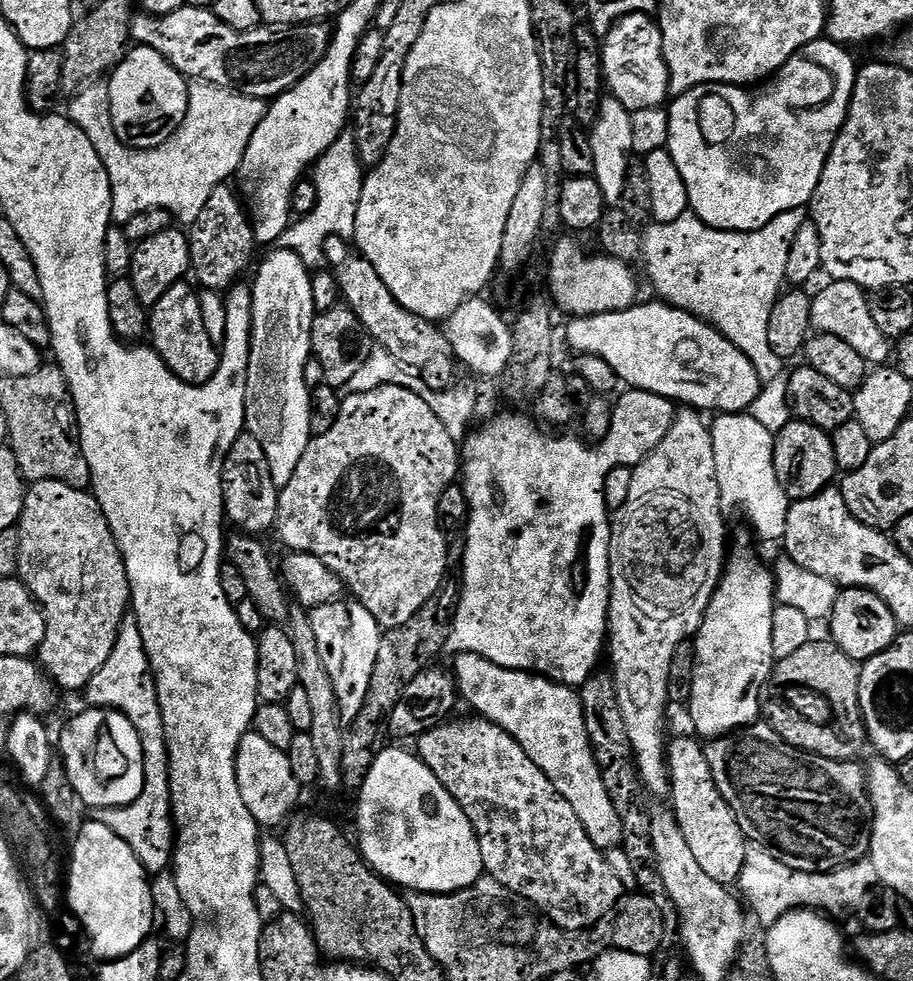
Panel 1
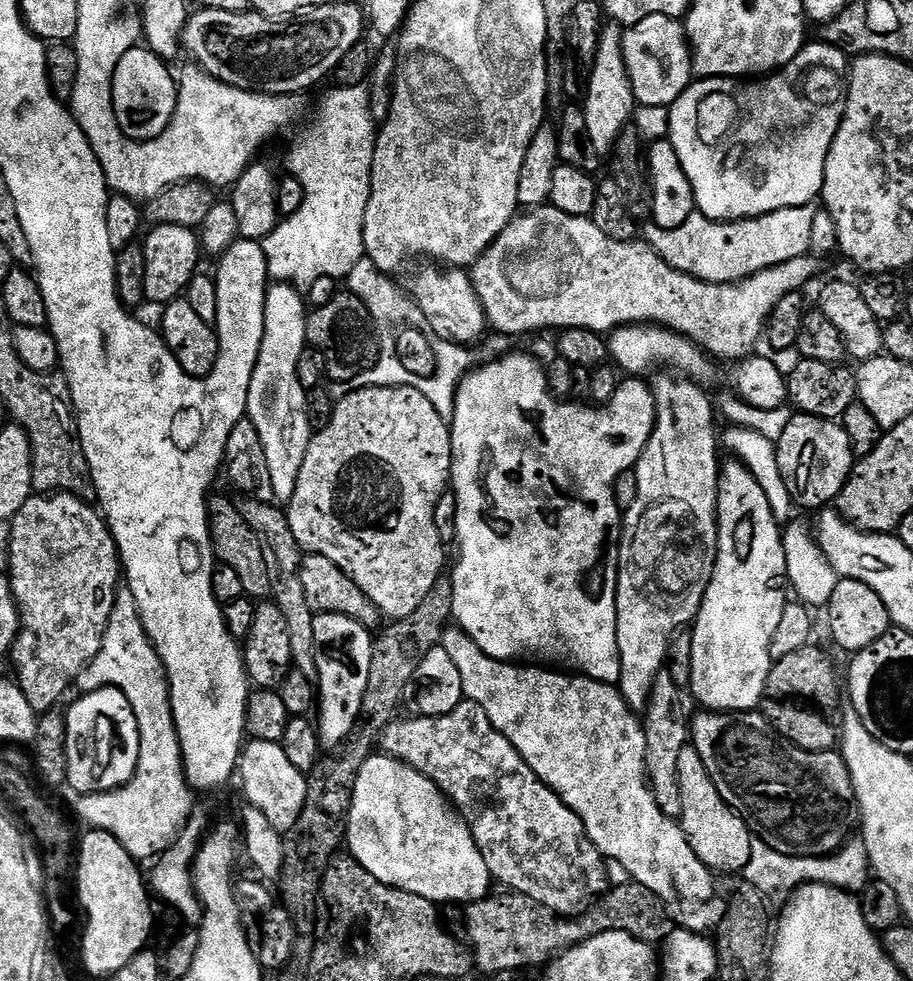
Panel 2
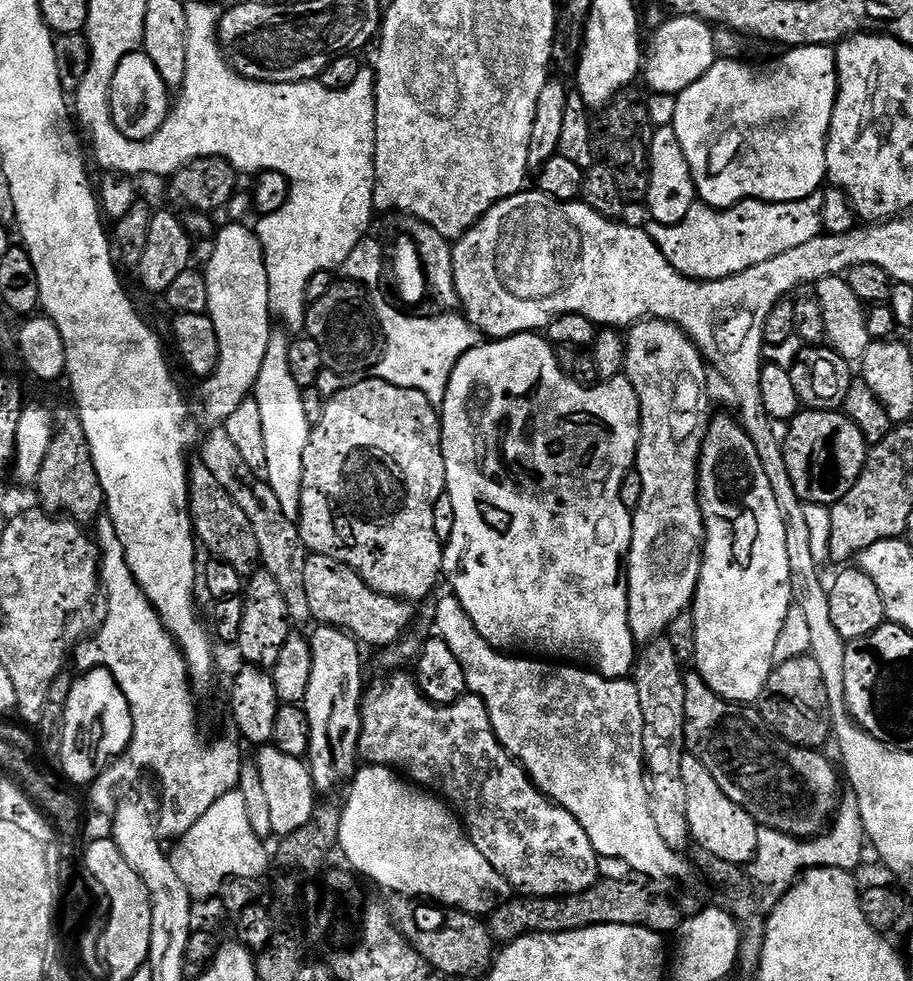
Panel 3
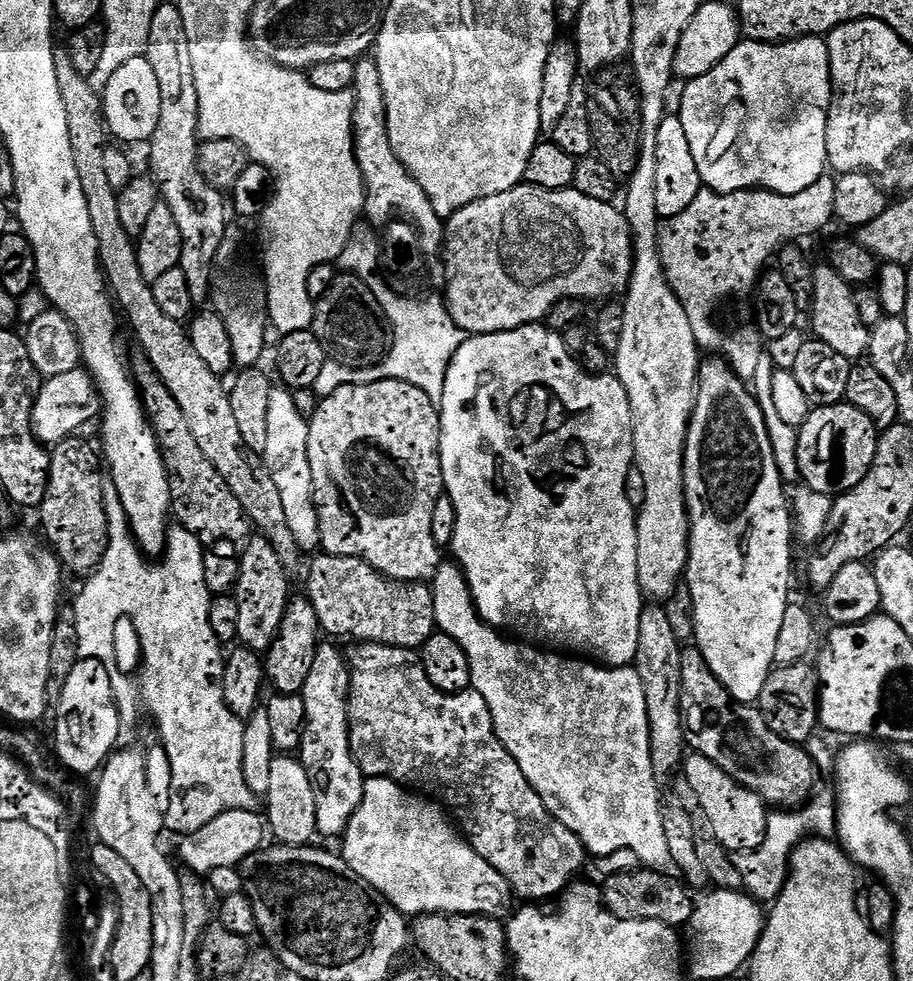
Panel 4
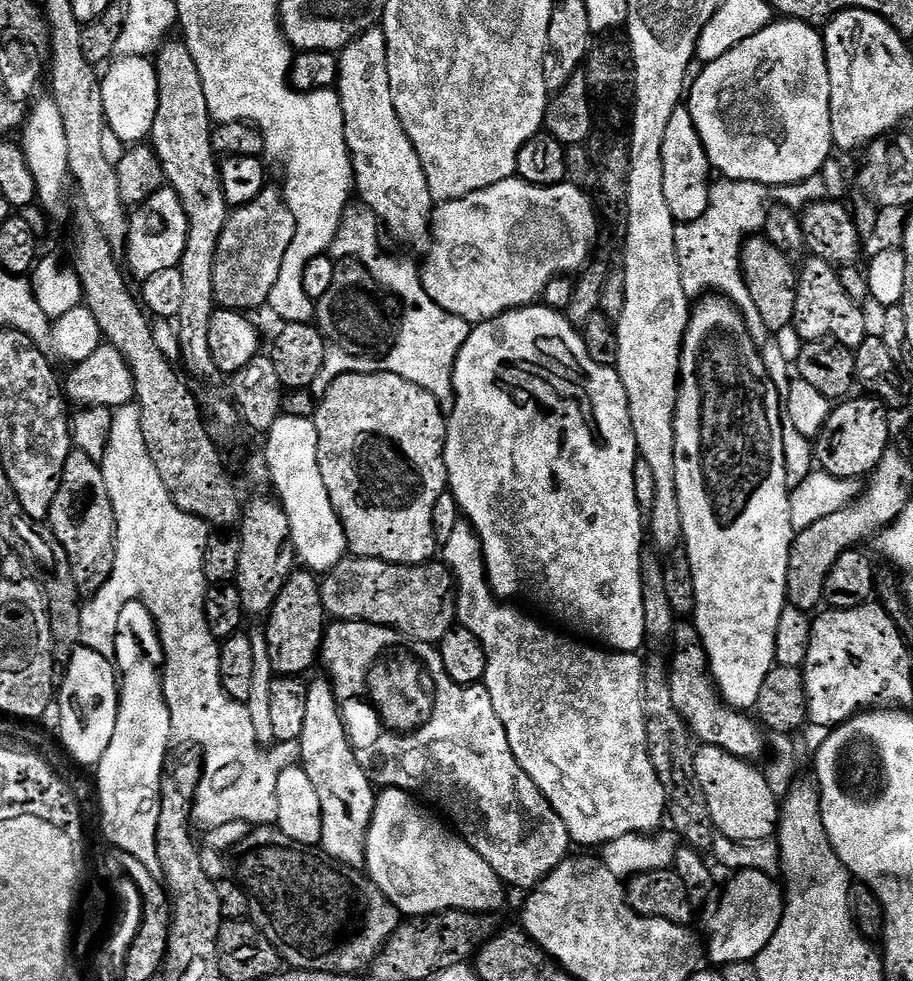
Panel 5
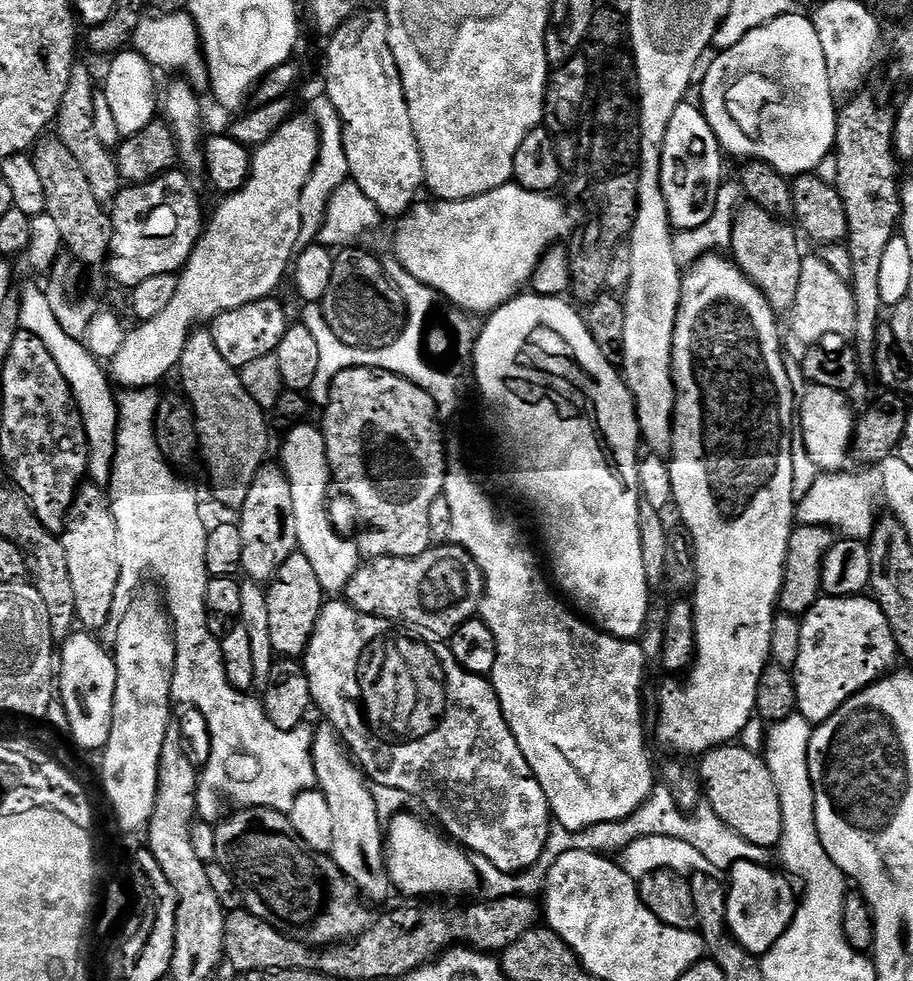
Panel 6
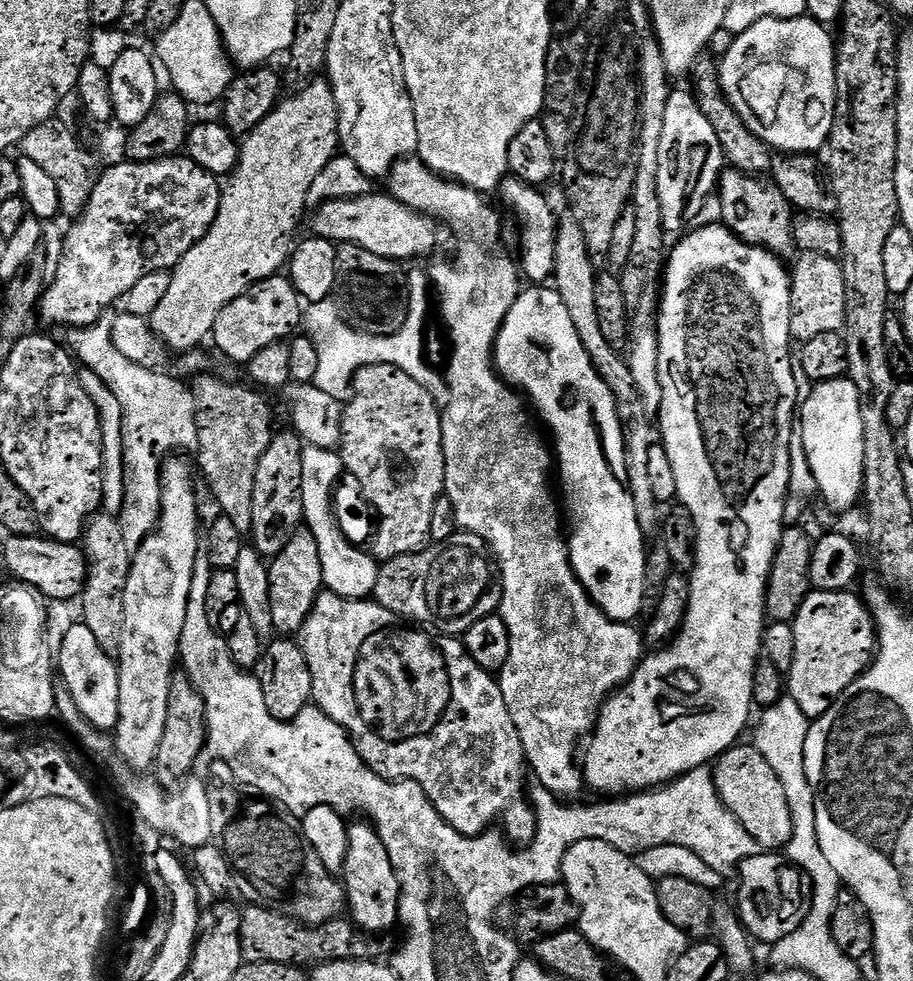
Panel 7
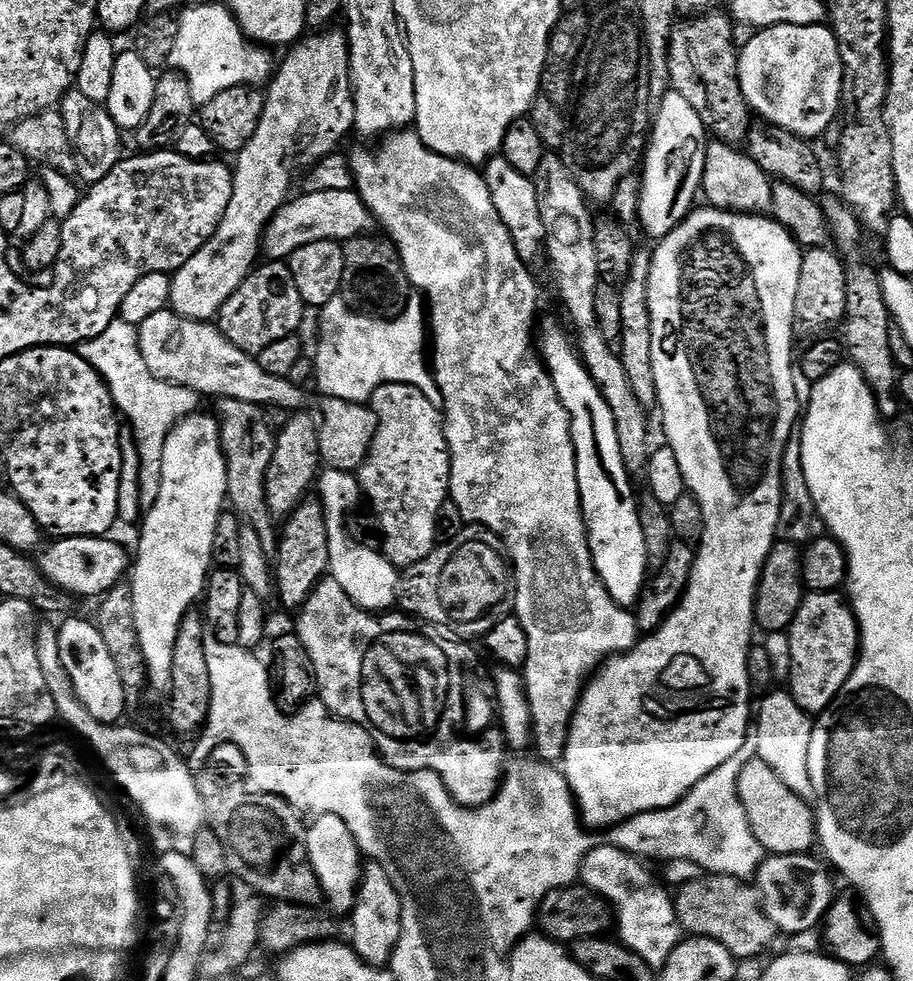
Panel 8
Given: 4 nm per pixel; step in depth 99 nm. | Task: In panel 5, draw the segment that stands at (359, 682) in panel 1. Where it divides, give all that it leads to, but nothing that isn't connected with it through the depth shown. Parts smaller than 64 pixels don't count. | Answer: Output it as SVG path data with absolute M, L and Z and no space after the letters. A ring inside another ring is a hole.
M327 678L311 681L308 684L306 723L302 726L302 734L298 743L300 746L299 763L310 778L310 782L318 794L318 802L322 806L322 838L319 847L322 849L323 855L337 864L343 864L345 868L363 869L365 867L366 838L370 830L378 792L368 775L362 770L356 757L356 749L348 743L348 732L344 729L340 707L336 705L336 691L332 688L331 680Z

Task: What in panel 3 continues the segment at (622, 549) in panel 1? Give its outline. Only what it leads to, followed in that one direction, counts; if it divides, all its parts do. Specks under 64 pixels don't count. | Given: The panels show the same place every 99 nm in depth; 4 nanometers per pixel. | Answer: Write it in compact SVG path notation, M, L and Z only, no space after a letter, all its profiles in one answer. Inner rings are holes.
M649 318L633 324L627 329L626 343L628 357L624 372L629 382L634 386L640 402L640 445L636 451L634 471L642 478L642 502L632 512L632 541L626 557L626 579L628 582L628 617L630 618L630 630L637 645L643 646L650 641L663 637L668 631L670 622L678 618L678 614L689 611L693 600L696 599L696 587L698 578L702 574L702 562L704 561L704 540L707 538L704 529L703 512L700 509L700 460L703 454L704 439L708 433L708 372L706 361L696 346L696 341L684 331L678 324L663 318Z

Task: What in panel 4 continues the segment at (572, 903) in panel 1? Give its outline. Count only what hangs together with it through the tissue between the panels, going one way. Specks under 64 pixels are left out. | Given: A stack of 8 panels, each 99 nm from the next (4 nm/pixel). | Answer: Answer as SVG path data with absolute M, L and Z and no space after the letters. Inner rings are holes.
M360 642L355 647L352 656L350 652L352 689L348 695L348 737L352 747L352 756L358 762L360 771L364 773L365 777L381 776L405 785L409 789L431 794L448 810L451 810L451 808L468 808L468 812L464 812L460 816L461 825L459 824L459 827L463 835L471 844L472 849L482 858L486 858L486 862L490 862L490 866L494 866L494 870L498 870L498 874L502 874L506 878L506 882L512 888L513 893L520 895L521 892L524 896L532 896L535 892L541 892L544 896L550 896L556 891L556 893L563 891L575 877L572 875L584 864L584 856L586 857L584 843L565 824L558 822L558 818L554 818L550 814L550 810L546 810L542 798L532 789L530 782L526 782L526 774L522 774L518 762L514 762L514 758L504 749L502 742L496 736L495 730L492 729L492 715L490 714L490 706L486 706L486 698L482 698L482 694L478 694L474 690L455 694L440 691L426 674L424 661L415 651L407 648L392 648L389 644L375 642Z

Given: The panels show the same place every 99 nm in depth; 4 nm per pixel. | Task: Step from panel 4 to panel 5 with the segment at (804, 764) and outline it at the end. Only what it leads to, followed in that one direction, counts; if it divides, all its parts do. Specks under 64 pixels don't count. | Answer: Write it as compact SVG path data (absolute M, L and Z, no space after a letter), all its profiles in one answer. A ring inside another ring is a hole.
M677 623L672 629L671 644L672 654L670 653L670 659L667 661L670 693L673 704L688 724L691 735L697 741L700 739L701 745L718 746L718 750L726 750L726 754L732 754L740 760L755 761L755 756L760 756L763 752L764 756L766 736L761 725L747 711L730 708L725 704L717 689L716 679L712 676L712 667L708 664L702 634L697 630L695 623Z

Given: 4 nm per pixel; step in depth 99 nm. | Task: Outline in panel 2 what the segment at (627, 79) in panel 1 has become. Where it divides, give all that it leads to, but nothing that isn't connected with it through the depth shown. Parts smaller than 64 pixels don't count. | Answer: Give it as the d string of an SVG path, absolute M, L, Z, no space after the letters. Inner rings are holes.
M665 16L642 18L624 32L624 57L637 105L669 107L693 83L688 33L681 21Z

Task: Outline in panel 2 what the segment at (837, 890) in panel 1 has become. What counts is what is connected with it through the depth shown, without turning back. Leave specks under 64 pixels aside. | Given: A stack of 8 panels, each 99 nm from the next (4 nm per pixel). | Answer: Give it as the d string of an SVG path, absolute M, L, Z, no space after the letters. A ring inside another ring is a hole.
M861 837L849 839L845 845L830 856L790 856L773 850L764 840L753 839L751 846L751 862L744 868L743 877L765 895L774 892L793 891L803 883L834 885L846 892L858 894L863 891L870 880L868 851Z

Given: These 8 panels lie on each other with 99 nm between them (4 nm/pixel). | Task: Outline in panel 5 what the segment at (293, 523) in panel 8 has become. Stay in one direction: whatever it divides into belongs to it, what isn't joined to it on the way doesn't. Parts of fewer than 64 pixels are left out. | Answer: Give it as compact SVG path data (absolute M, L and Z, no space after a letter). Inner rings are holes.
M307 570L293 571L282 586L282 594L274 602L263 629L269 644L270 662L276 676L303 677L320 660L320 647L324 645L326 613L320 597L320 580Z

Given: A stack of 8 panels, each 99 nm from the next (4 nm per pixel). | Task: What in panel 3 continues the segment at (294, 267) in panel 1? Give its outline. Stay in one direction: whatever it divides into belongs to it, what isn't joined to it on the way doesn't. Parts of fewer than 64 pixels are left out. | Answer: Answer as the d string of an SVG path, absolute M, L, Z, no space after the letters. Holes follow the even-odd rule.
M272 335L270 346L266 346L266 358L262 361L262 374L258 374L254 395L262 413L262 431L266 438L266 470L263 475L274 490L286 518L299 521L302 502L302 454L306 454L310 427L306 422L305 411L302 410L301 388L294 382L290 372L290 348L289 337Z

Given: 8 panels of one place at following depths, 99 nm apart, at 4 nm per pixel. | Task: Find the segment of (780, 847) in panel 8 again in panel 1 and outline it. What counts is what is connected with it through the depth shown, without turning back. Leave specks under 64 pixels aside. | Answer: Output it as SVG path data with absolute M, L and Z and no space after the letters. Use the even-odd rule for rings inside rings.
M695 735L680 736L677 740L669 739L666 744L669 776L672 777L671 811L686 838L686 846L694 853L694 858L714 882L725 886L737 883L746 862L746 828L736 811L722 798L722 790L710 774L710 762L706 762L704 744Z

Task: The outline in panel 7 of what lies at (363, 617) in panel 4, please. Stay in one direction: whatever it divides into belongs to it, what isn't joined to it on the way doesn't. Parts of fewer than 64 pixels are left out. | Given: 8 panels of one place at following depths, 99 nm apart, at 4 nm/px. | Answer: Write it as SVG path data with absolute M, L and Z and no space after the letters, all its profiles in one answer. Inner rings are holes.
M458 530L448 540L433 543L419 552L383 561L376 573L374 599L409 622L420 626L433 624L437 633L460 638L474 622L499 613L503 593L498 564L490 555L487 542Z

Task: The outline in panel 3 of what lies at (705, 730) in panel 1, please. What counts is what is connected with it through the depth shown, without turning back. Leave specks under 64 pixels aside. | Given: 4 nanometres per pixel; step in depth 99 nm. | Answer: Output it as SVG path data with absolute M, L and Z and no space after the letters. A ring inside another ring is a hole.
M713 415L708 422L708 433L704 439L703 454L700 460L700 509L703 512L704 529L707 538L704 540L704 561L702 562L702 574L698 578L696 587L696 599L692 602L691 611L694 614L694 622L699 626L698 646L696 647L695 671L723 700L732 700L736 704L745 706L759 701L762 690L770 678L773 670L774 645L778 638L778 630L782 630L782 622L786 622L786 614L792 609L792 588L790 582L790 554L786 546L786 523L783 522L782 512L778 508L778 500L771 488L770 478L759 458L758 448L750 438L750 434L744 429L740 420L735 415Z

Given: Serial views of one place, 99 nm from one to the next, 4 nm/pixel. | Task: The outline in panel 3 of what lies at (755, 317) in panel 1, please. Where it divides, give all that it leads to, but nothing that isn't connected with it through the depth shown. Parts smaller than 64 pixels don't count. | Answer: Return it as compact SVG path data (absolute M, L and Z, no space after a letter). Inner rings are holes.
M817 194L815 196L808 196L805 200L795 200L794 202L774 202L773 204L770 203L769 200L743 200L741 204L735 204L733 208L710 208L707 204L703 202L697 202L694 207L690 210L690 214L686 214L686 218L683 220L681 224L658 224L653 223L651 225L652 228L650 228L650 235L653 240L656 241L656 244L659 246L659 248L662 250L662 254L664 257L666 257L671 264L675 266L675 268L678 269L681 274L683 274L686 277L689 277L693 280L721 280L722 278L726 278L727 276L733 276L734 274L738 274L739 272L745 272L746 270L750 270L750 266L758 266L762 262L766 262L770 258L778 258L778 254L786 254L786 250L794 250L794 246L802 246L805 244L805 242L810 242L810 238L814 238L815 236L821 235L824 223L822 222L822 206L824 205L824 197L823 195Z

